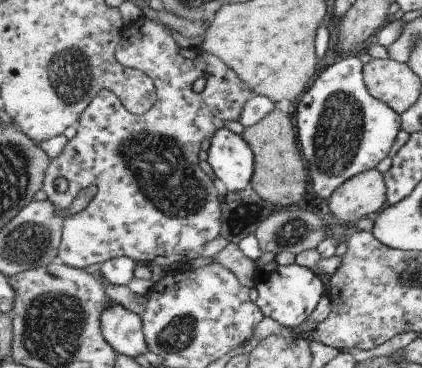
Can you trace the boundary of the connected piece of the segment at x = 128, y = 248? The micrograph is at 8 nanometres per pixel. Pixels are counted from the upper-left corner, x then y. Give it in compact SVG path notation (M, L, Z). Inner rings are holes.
M147 18L140 19L135 25L131 25L132 28L123 34L123 42L121 48L117 52L117 59L124 65L133 69L141 70L145 72L155 82L157 86L157 103L143 115L135 115L131 113L129 109L125 108L123 102L118 98L117 94L114 94L110 89L101 90L97 94L97 98L90 103L90 106L85 110L85 114L81 116L80 123L77 125L77 132L72 139L63 148L62 152L53 158L53 161L48 167L47 173L45 174L45 181L43 184L43 191L47 194L48 198L56 203L59 207L67 209L82 190L90 188L90 186L96 186L97 193L92 197L91 201L87 206L80 212L71 216L65 224L63 230L62 242L59 248L59 262L73 266L74 268L88 268L92 264L104 264L110 259L118 257L130 257L136 262L142 262L146 264L158 264L160 267L172 268L173 265L179 262L186 263L187 260L192 258L198 258L206 244L212 242L214 238L218 238L220 234L220 226L222 226L222 204L220 204L220 197L218 188L219 182L212 180L210 175L206 174L202 168L200 168L200 150L202 150L202 140L204 138L211 139L214 133L218 129L222 129L222 126L226 126L228 120L237 120L243 109L243 106L256 94L251 91L247 84L231 69L224 61L219 59L216 55L207 53L202 48L181 48L178 46L178 42L172 38L172 34L162 26L159 21L150 20ZM198 78L204 78L211 82L201 90L196 92L194 90L194 84ZM58 178L64 178L68 183L68 188L63 192L56 190L56 180Z

